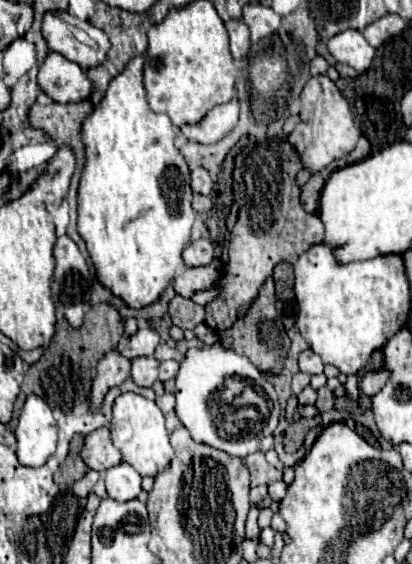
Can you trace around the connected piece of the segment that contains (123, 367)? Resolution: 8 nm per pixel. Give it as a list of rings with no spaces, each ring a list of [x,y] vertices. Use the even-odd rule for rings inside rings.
[[[118,350],[106,354],[100,362],[98,362],[98,374],[94,378],[92,384],[92,392],[90,392],[90,410],[96,412],[100,410],[104,396],[108,394],[110,388],[122,386],[126,382],[126,378],[130,376],[130,360],[122,358]]]

